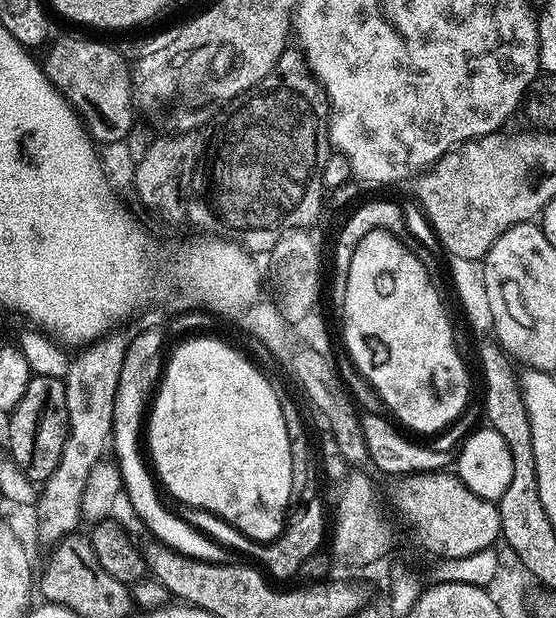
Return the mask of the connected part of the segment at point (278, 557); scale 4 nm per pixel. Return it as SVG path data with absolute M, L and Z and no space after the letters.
M313 497L313 507L309 507L309 511L305 511L305 515L298 515L293 511L292 514L288 516L285 530L271 543L259 543L256 539L249 539L242 531L236 531L230 523L223 521L215 513L204 511L198 507L182 506L179 514L183 521L187 521L187 525L191 525L196 531L207 536L208 539L213 539L217 543L220 543L222 547L228 549L230 552L242 551L243 554L250 555L253 559L258 559L258 561L253 561L260 564L274 580L291 578L292 575L320 549L321 542L323 542L324 539L326 542L327 539L325 503L317 497Z

